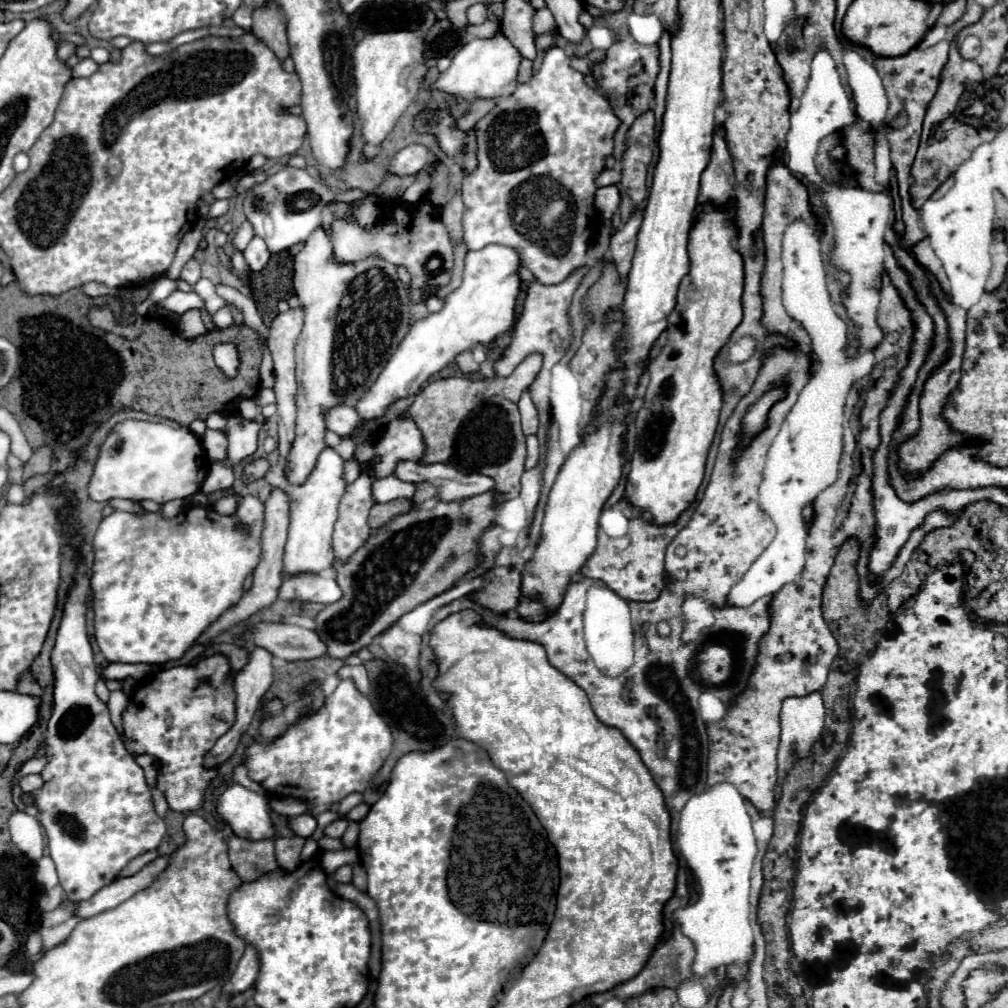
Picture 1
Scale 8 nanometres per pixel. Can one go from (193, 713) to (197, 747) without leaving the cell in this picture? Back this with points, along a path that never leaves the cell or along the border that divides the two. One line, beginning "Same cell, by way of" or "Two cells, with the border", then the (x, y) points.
Same cell, by way of (201, 726)

